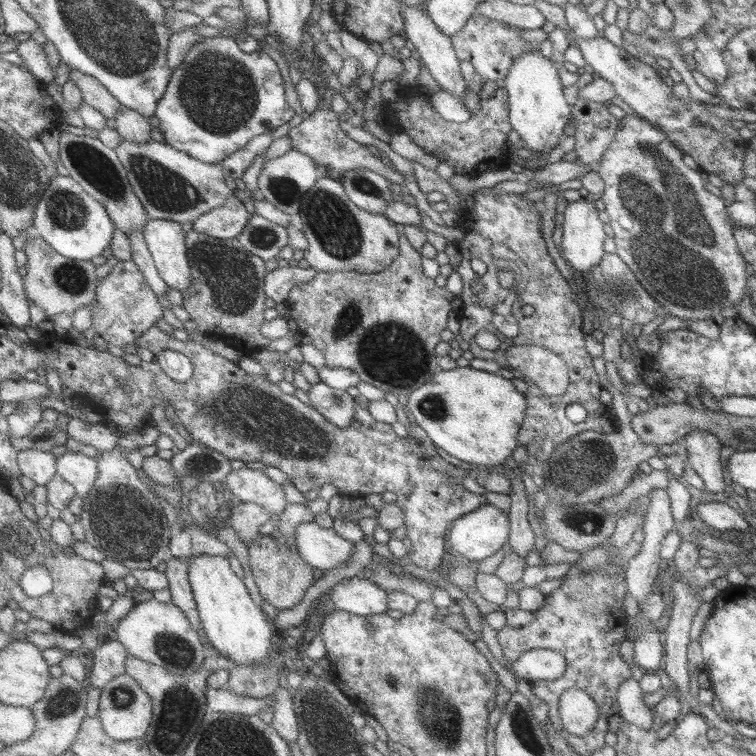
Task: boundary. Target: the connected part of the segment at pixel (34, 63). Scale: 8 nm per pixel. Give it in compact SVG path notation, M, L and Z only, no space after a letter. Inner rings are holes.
M29 38L27 41L22 41L16 50L39 81L46 85L55 82L58 70L50 66L48 52L36 40Z

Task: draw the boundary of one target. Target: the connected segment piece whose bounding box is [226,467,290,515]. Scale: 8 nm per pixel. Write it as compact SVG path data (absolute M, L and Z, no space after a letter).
M244 467L228 476L227 485L244 503L254 503L276 515L282 515L290 504L282 484L274 482L262 469Z

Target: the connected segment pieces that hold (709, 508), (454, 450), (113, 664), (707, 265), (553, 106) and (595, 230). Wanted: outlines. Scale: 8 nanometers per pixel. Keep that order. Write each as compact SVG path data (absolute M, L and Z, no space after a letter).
M698 501L696 510L698 518L709 526L712 533L721 534L726 530L741 530L746 533L751 531L748 521L727 503Z
M457 366L452 370L441 370L432 375L424 386L410 395L407 406L410 418L422 426L432 444L444 450L448 456L478 467L493 467L504 464L518 448L518 434L524 421L527 401L525 395L512 385L510 379L503 378L499 373L477 370L471 366Z
M104 640L93 653L94 664L87 674L93 688L106 688L115 678L127 673L127 660L131 654L119 640Z
M636 114L627 115L619 120L619 125L615 130L615 135L612 137L610 144L604 151L602 160L600 160L600 168L598 174L604 181L604 190L602 194L602 202L604 202L604 211L608 215L608 224L614 232L614 240L616 244L617 255L630 267L633 274L640 281L642 287L656 299L661 307L669 316L676 316L681 320L684 319L707 319L712 315L721 313L725 308L738 305L745 294L746 280L746 261L743 259L742 253L737 247L733 232L735 224L731 221L726 210L727 205L725 200L720 196L716 196L709 192L704 186L705 182L700 177L700 171L694 171L684 164L682 161L683 154L680 149L677 149L671 140L658 129L648 123L645 119L639 118Z
M539 50L521 54L512 61L512 67L504 77L503 88L507 90L510 129L520 136L524 148L540 154L550 153L564 139L564 127L573 108L562 93L564 87L558 67Z
M581 198L574 202L568 202L566 211L559 218L563 230L562 248L559 248L561 256L565 258L576 274L590 271L605 255L603 246L607 237L604 231L604 222L598 216L594 200L586 201Z

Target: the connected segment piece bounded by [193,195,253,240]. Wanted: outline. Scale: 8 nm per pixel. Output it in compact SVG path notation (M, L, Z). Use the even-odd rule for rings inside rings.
M234 195L225 206L200 217L193 226L196 232L230 240L239 238L247 230L252 216L250 210L244 206L244 202Z

